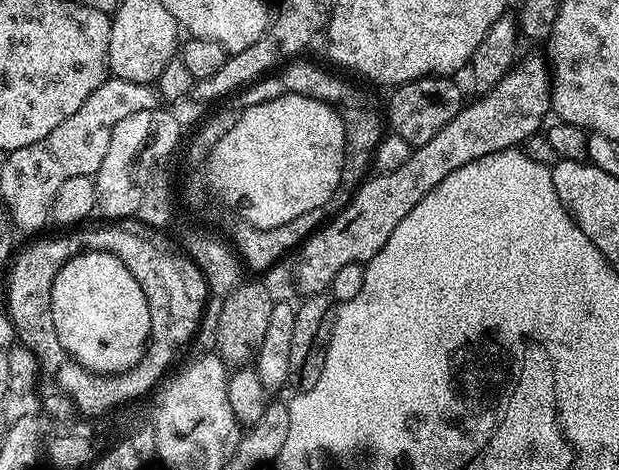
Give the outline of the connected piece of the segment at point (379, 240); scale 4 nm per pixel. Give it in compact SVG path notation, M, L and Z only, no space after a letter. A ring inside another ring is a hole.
M542 55L541 57L525 56L516 63L509 74L505 74L505 78L501 78L501 82L497 82L495 88L480 95L478 97L480 100L475 100L472 104L471 101L464 103L462 110L453 118L453 122L449 122L449 126L444 126L438 134L429 138L429 142L418 145L412 151L409 162L403 163L398 170L379 172L375 177L372 175L363 180L356 188L354 195L343 204L344 208L331 221L327 220L322 227L312 232L303 241L297 252L299 261L295 264L295 280L299 283L303 294L326 293L337 270L341 270L341 266L366 265L368 260L372 260L382 250L385 242L389 242L393 230L401 226L401 218L405 218L405 214L409 214L409 210L413 210L413 206L417 206L417 202L421 202L421 198L425 198L425 194L429 194L433 186L440 184L449 174L453 174L453 170L461 170L461 166L469 162L477 162L477 158L485 158L489 154L497 154L506 148L522 145L548 123L547 115L550 117L553 112L551 70L548 61Z

